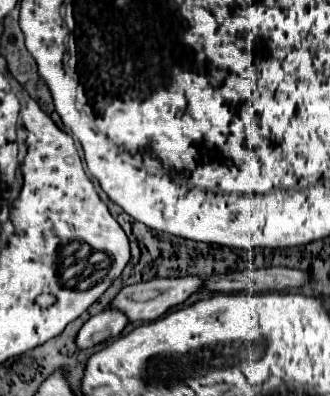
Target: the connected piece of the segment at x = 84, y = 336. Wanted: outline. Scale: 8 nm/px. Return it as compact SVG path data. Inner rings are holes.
M102 311L94 317L90 317L82 329L76 335L76 347L78 349L90 349L98 343L104 343L108 339L114 339L120 335L120 331L126 327L128 319L118 311Z

